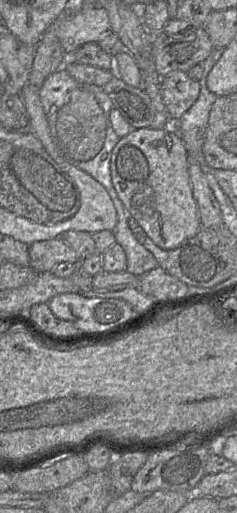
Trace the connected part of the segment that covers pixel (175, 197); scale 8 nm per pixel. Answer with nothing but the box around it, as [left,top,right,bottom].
[110,128,202,249]

